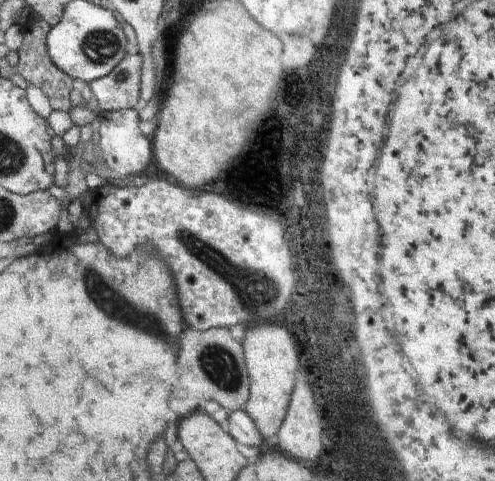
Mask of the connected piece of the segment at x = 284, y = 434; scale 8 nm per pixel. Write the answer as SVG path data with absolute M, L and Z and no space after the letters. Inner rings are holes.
M296 382L283 423L277 432L277 445L290 458L316 460L322 452L322 422L316 412L312 390Z

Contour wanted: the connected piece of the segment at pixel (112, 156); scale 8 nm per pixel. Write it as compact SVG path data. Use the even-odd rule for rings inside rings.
M124 109L123 111L103 111L100 114L101 125L99 126L98 132L100 135L100 146L102 153L106 159L107 164L112 167L115 171L123 174L123 177L131 175L142 175L144 170L148 170L148 166L152 164L155 154L155 146L148 139L148 136L144 134L142 130L142 116L140 116L139 109Z

